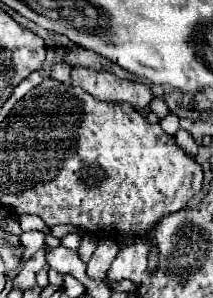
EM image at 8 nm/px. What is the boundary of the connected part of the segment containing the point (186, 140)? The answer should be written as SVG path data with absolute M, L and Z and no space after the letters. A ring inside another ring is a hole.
M179 129L177 135L175 135L175 139L177 139L177 145L179 145L189 157L195 157L195 155L197 155L197 143L195 143L195 139L193 139L185 129Z

